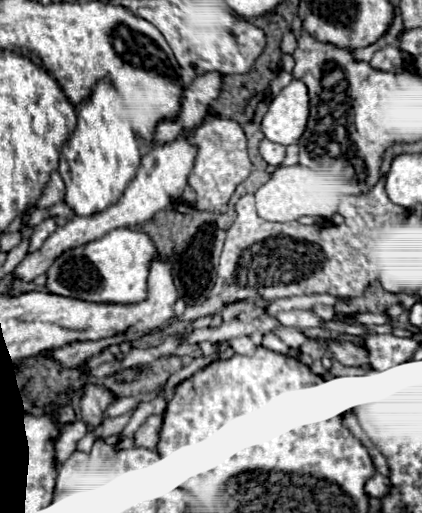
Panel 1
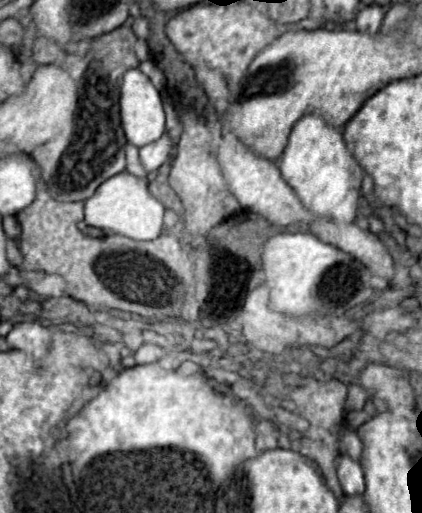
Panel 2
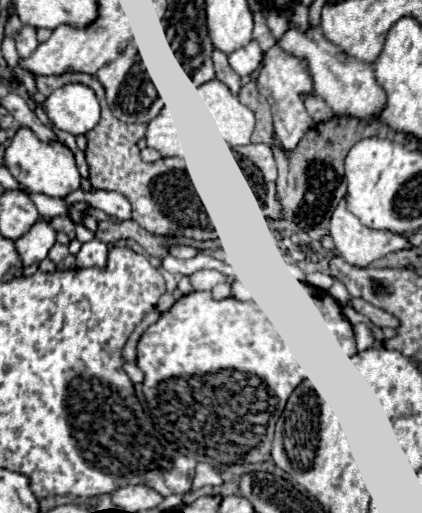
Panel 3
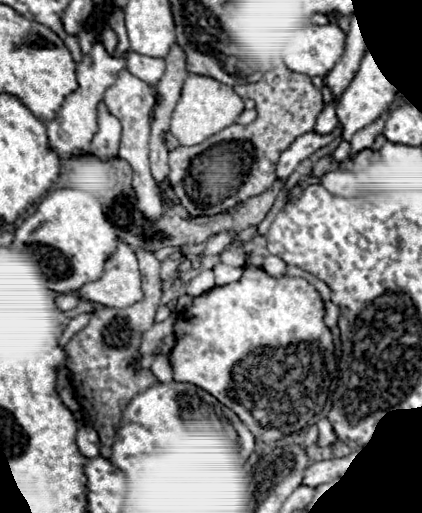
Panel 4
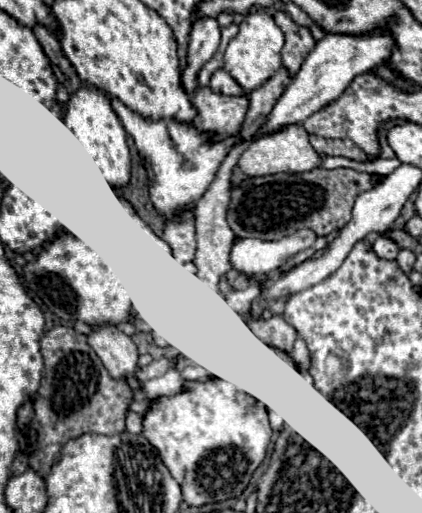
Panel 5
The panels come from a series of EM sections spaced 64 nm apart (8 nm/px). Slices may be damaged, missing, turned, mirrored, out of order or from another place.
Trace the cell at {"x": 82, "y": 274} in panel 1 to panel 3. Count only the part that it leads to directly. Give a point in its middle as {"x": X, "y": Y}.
{"x": 386, "y": 190}

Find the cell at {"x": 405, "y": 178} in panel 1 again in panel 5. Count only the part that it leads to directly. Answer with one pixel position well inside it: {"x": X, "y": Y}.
{"x": 421, "y": 146}

